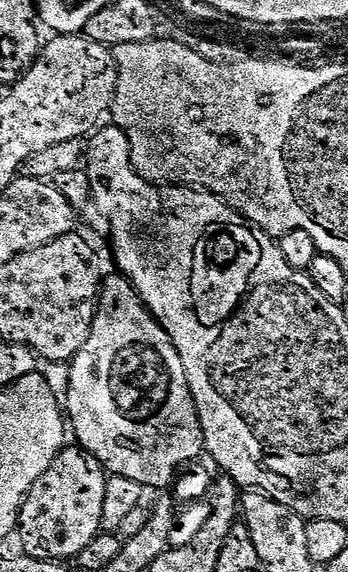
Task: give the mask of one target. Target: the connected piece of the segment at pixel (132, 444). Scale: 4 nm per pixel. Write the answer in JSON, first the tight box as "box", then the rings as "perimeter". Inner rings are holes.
{"box":[63,274,205,490],"perimeter":[[[120,274],[112,275],[106,275],[101,285],[101,295],[97,302],[97,316],[93,320],[91,334],[87,338],[83,350],[79,350],[79,354],[74,356],[68,365],[68,368],[70,367],[69,393],[63,396],[63,404],[67,409],[67,420],[71,425],[72,435],[73,432],[77,435],[76,443],[84,448],[86,452],[90,452],[95,458],[99,458],[99,462],[104,466],[109,476],[131,478],[131,482],[139,482],[146,490],[165,487],[168,489],[175,480],[173,471],[180,464],[185,464],[188,460],[195,459],[199,454],[202,455],[205,440],[201,437],[201,419],[197,417],[197,407],[189,389],[187,374],[183,370],[183,358],[179,354],[179,350],[173,345],[173,341],[170,340],[165,332],[165,328],[152,316],[145,303],[141,301],[141,295],[133,289],[133,283]]]}

